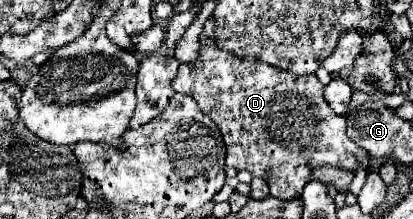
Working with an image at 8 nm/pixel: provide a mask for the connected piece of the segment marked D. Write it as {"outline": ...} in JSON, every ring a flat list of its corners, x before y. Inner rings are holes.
{"outline":[[209,18,199,36,199,58,193,64,181,64,179,74,173,80,173,90,193,96,199,110,217,124,227,146,227,166,233,166,235,170,247,170,253,176,263,178,269,184,271,196,279,200,291,200,295,196,301,196,311,170,317,166,337,166,351,172,357,172,357,168,365,168,367,172,371,170,369,154,347,136,347,120,329,108,327,100,323,98,323,84,315,74,295,76,259,60,249,62,235,58,231,52,219,50,211,34,213,22]]}

